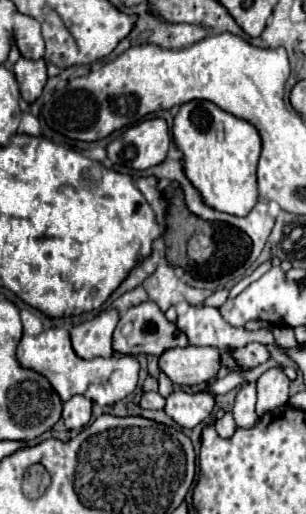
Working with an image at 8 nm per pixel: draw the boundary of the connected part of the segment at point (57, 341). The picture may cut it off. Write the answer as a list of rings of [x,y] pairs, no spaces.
[[[50,328],[50,330],[44,330],[40,336],[24,334],[18,344],[16,356],[24,368],[36,370],[44,378],[48,378],[52,388],[60,394],[62,402],[80,394],[100,406],[114,404],[118,400],[124,400],[130,392],[134,392],[138,382],[138,360],[134,356],[114,354],[110,358],[82,360],[74,354],[70,344],[70,334],[66,328]]]

